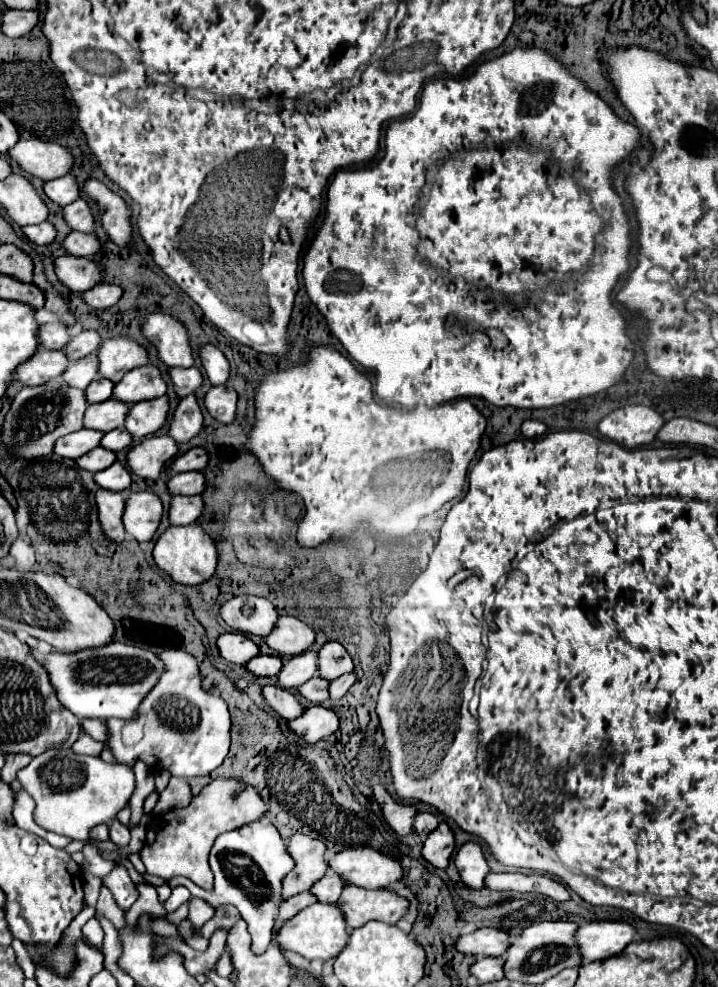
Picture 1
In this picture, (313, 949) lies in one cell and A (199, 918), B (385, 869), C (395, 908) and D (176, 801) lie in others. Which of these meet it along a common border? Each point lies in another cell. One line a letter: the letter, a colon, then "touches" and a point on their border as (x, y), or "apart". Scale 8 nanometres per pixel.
A: apart
B: apart
C: touches (344, 917)
D: apart

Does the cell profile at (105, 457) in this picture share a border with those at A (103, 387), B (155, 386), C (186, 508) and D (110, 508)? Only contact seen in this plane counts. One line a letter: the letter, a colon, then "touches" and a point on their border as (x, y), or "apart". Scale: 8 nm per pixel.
A: apart
B: apart
C: apart
D: apart

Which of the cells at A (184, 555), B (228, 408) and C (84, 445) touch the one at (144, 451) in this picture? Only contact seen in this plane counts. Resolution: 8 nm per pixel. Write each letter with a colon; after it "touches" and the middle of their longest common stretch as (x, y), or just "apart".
A: apart
B: apart
C: apart

